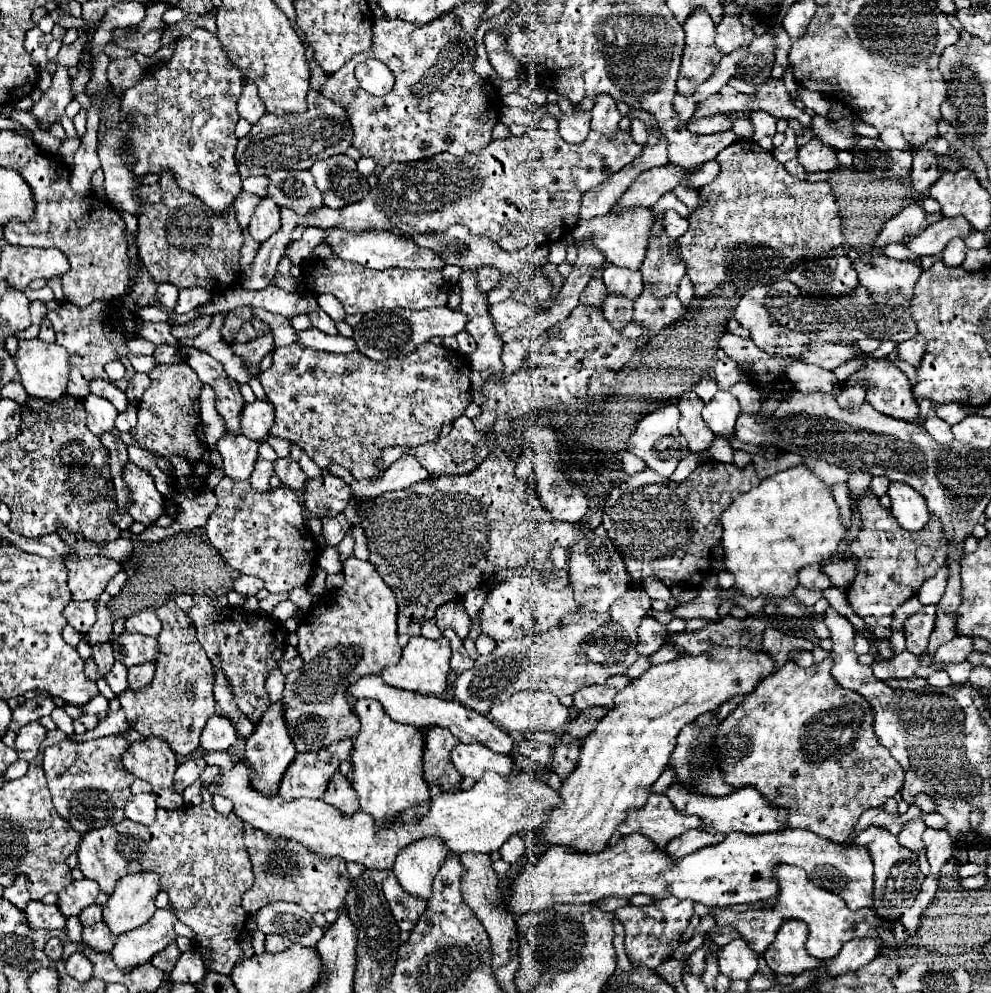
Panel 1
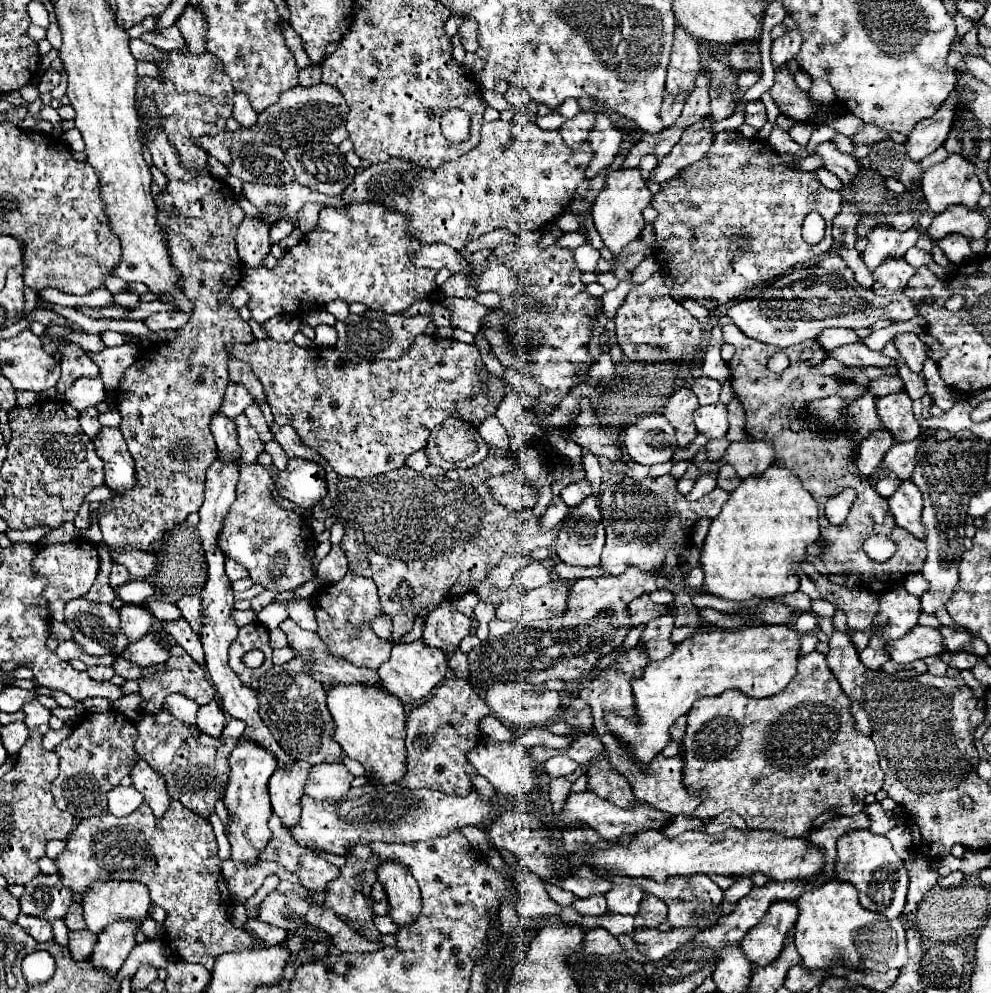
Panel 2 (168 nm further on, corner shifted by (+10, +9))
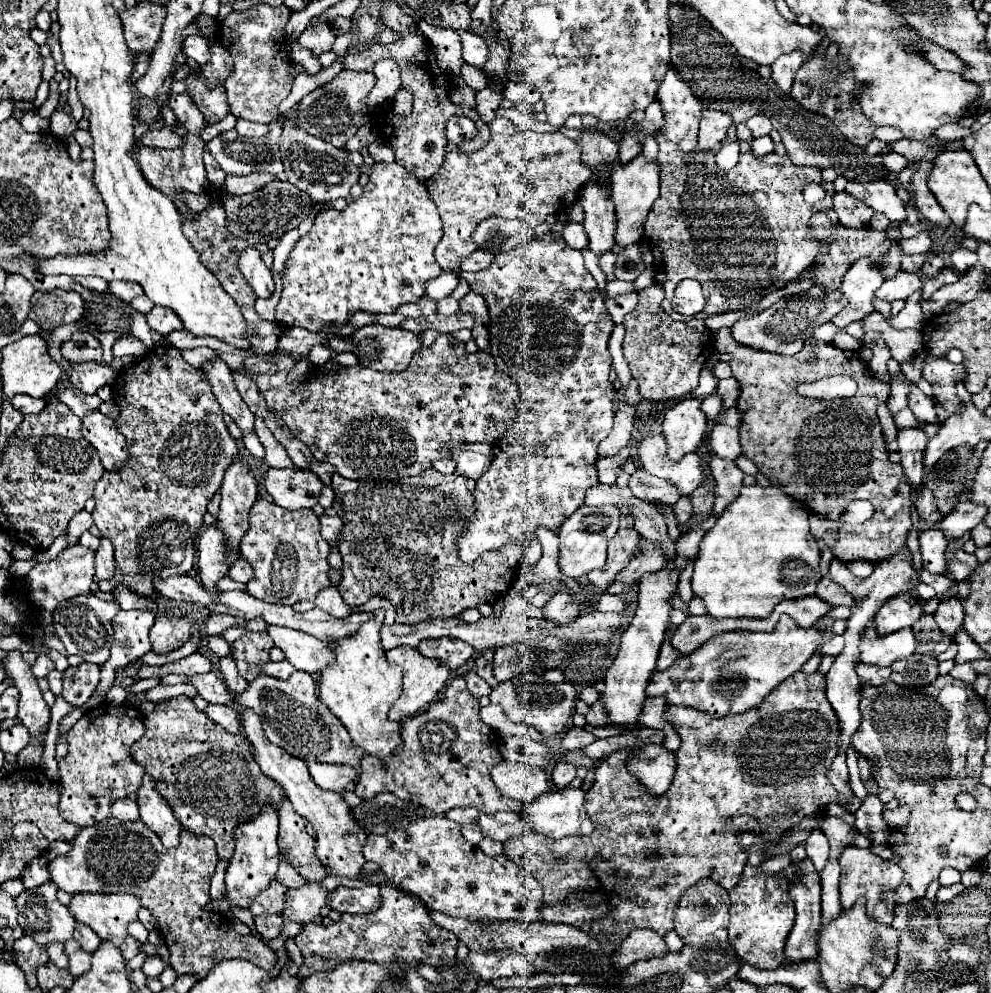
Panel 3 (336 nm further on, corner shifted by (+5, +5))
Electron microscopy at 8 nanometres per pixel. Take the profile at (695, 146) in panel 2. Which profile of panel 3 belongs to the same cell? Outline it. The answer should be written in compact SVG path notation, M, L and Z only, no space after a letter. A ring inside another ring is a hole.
M705 109L703 119L701 119L701 131L699 131L699 143L697 151L709 151L717 143L721 143L727 135L727 129L731 125L731 115L715 111L715 109Z

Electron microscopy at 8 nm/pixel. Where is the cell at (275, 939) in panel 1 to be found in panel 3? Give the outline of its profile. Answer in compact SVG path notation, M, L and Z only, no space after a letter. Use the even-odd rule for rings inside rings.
M259 915L259 917L255 917L255 929L267 941L275 939L281 933L281 927L283 927L283 919L279 915Z

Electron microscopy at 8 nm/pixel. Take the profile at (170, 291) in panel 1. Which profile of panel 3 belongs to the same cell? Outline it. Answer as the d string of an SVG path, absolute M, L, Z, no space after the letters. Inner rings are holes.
M111 281L109 283L109 291L117 297L117 299L121 299L121 301L125 301L125 303L129 303L133 297L137 297L137 295L143 295L143 289L135 283L135 281Z

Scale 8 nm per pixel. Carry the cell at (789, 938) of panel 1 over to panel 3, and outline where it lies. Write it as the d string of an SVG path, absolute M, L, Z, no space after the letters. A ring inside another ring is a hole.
M747 867L741 873L739 883L729 891L731 897L731 923L729 941L737 955L755 969L777 969L783 963L783 949L787 935L795 921L795 907L789 899L789 885L783 877L761 873L759 867Z

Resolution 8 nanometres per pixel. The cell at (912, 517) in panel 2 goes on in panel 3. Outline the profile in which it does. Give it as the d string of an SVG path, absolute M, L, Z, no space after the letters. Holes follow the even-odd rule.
M937 523L929 525L927 529L919 531L919 543L921 543L921 555L923 555L923 565L931 573L945 573L945 547L947 539L943 537L941 529L935 527Z

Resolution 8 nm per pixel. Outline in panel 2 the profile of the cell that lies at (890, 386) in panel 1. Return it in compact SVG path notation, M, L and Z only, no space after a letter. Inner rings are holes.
M890 393L876 399L878 415L896 441L914 441L922 433L912 413L912 399L906 393Z

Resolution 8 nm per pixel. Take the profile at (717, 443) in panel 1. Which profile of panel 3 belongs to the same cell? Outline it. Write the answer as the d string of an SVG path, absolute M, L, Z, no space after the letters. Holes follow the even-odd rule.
M711 455L711 473L717 481L717 499L715 499L715 513L723 513L725 507L739 495L739 489L743 485L743 471L733 463L725 461L719 455Z

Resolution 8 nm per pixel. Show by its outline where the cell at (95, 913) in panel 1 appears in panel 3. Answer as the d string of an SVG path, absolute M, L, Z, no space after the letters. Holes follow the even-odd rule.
M81 923L75 925L73 939L77 939L79 945L81 945L85 951L89 951L89 953L93 953L93 951L99 947L99 943L101 943L101 939L97 937L97 933L93 933L93 929L89 929L89 925L81 925Z

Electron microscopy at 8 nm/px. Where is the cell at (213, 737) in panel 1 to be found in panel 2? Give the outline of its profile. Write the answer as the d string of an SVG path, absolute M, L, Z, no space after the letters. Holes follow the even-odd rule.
M216 701L206 703L204 707L198 709L198 719L196 719L200 731L208 733L210 737L218 737L226 725L226 717Z

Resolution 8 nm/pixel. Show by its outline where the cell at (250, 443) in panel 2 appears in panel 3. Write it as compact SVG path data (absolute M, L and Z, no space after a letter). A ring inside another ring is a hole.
M219 359L215 363L203 365L203 371L209 375L211 389L217 397L221 409L237 423L243 437L245 437L245 433L253 433L255 431L255 417L253 417L253 413L249 413L249 407L245 405L239 391L235 389L235 383L233 383L233 377L231 377L227 363Z

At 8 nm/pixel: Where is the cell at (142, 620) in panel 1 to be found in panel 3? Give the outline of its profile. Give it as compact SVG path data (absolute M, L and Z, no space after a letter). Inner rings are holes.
M119 611L119 613L117 613L117 617L115 617L115 621L113 621L113 625L115 625L115 643L113 643L113 647L110 649L109 659L100 668L100 682L86 704L75 708L67 717L62 719L59 737L61 737L63 733L68 733L69 729L71 729L89 709L105 702L107 693L113 686L113 681L116 676L115 673L119 667L129 665L129 663L135 661L137 657L141 657L141 655L145 655L147 651L151 651L149 631L151 631L151 627L153 627L153 621L155 621L155 615L149 613L149 611Z

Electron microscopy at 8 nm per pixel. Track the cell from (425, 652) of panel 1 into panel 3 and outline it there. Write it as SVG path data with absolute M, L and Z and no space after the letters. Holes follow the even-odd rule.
M395 647L395 649L387 651L387 661L395 663L395 665L399 665L403 669L403 693L389 711L389 719L397 721L397 723L405 721L407 717L413 717L415 713L423 711L429 703L433 703L435 697L439 695L439 691L449 681L449 667L447 665L441 665L441 661L421 655L413 647Z

